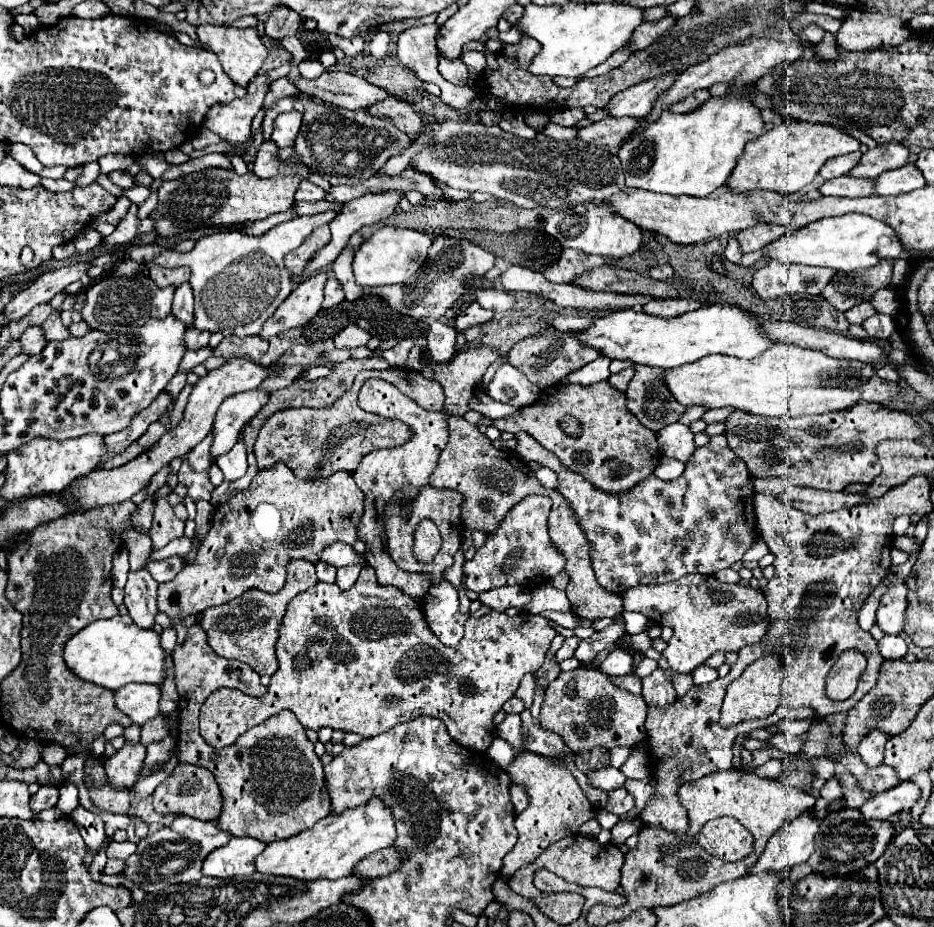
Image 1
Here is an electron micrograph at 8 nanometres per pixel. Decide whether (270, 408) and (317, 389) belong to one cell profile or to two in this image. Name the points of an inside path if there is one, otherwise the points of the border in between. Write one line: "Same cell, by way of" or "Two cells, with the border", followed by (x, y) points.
Same cell, by way of (297, 387)

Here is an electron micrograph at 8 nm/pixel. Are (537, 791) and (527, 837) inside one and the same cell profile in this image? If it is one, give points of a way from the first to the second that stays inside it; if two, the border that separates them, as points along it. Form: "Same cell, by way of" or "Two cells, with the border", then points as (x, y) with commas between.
Same cell, by way of (554, 801), (536, 835)

